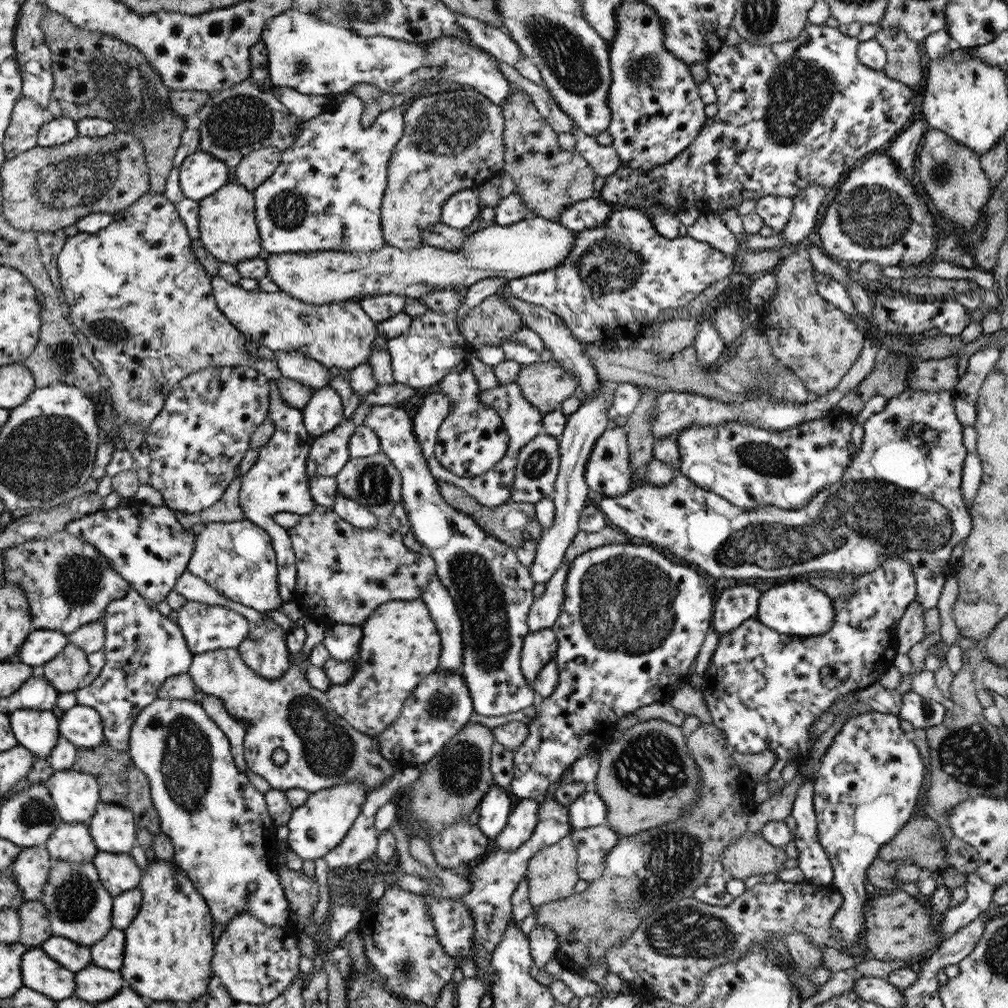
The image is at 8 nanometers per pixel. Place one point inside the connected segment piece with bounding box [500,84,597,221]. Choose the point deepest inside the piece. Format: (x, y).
(542, 167)

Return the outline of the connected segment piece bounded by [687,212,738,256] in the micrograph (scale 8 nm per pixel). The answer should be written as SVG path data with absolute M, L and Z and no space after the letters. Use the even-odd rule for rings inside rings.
M718 212L700 215L692 226L688 226L687 234L698 241L712 245L726 255L736 254L737 240L734 238L734 233L726 227Z

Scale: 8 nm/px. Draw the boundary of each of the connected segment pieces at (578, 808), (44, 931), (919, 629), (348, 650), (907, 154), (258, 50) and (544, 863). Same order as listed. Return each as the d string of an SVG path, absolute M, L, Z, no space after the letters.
M596 790L584 792L568 806L570 824L575 829L608 825L608 807Z
M24 901L17 912L21 921L19 944L28 950L41 947L53 936L46 908L41 901Z
M918 600L908 604L897 626L897 652L908 654L909 650L922 642L925 637L924 618L922 618L922 606Z
M335 623L326 626L322 643L330 651L330 656L340 661L348 661L357 656L360 640L362 625Z
M921 115L918 119L913 119L904 130L892 140L890 146L886 148L888 155L894 159L898 171L906 175L915 185L915 163L918 144L922 136L929 129L928 121Z
M258 41L252 48L252 75L237 87L212 94L196 117L200 132L199 150L210 152L227 165L238 166L249 152L266 147L288 149L301 134L301 122L281 103L277 96L278 86L269 76L268 48Z
M566 834L562 840L536 851L536 854L530 858L525 876L528 877L528 896L533 909L538 909L539 906L550 902L566 899L567 896L572 895L574 886L579 880L579 874L577 854L571 834Z

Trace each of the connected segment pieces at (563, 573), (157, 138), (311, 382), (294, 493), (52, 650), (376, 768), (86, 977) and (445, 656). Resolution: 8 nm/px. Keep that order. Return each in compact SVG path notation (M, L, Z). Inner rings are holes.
M562 564L555 576L545 584L545 592L535 598L530 606L527 625L530 631L553 628L556 618L560 616L562 600L564 600L564 586L568 577L571 564Z
M48 9L41 21L45 42L52 52L51 72L54 83L53 92L50 94L46 108L49 117L70 117L77 122L86 118L103 118L111 122L117 132L128 132L137 137L146 150L146 164L149 166L149 176L152 182L150 189L164 194L170 171L173 170L173 156L177 154L177 148L181 144L182 132L185 132L191 123L184 120L184 117L172 113L169 102L172 90L165 85L163 78L150 65L150 61L138 47L126 44L126 41L110 33L78 27L69 18L54 10Z
M276 351L274 364L286 378L320 389L330 384L330 372L324 364L300 351Z
M278 388L270 394L269 419L274 422L276 431L270 441L260 448L260 456L255 464L240 476L242 487L238 494L238 504L248 520L261 525L271 536L272 546L277 561L278 594L283 601L290 601L294 594L297 569L295 555L291 546L287 529L274 522L274 515L279 512L291 512L297 515L310 514L315 502L310 495L309 479L306 469L307 459L314 438L308 435L303 424L304 414L288 406L282 398Z
M32 629L21 650L18 650L18 659L28 666L42 668L43 665L61 654L69 643L65 633L54 629Z
M218 648L194 655L193 666L189 667L187 673L193 677L194 684L204 694L221 698L229 712L246 723L244 742L246 764L270 783L272 789L286 791L290 788L302 788L309 793L316 793L325 788L340 786L344 782L358 780L364 782L366 789L370 790L381 786L380 784L386 778L390 779L398 769L396 762L390 762L379 753L370 736L355 729L345 717L338 716L338 713L334 712L328 692L313 688L306 678L306 672L298 663L290 664L289 670L282 677L266 679L261 674L255 673L242 660L238 648ZM276 748L282 748L288 755L286 763L280 766L272 759Z
M91 964L76 974L76 996L96 1004L118 994L125 984L121 972L113 972Z
M432 576L430 585L422 591L424 604L430 611L432 620L438 627L440 639L442 639L442 652L440 652L440 664L436 671L456 671L462 675L462 620L448 589L442 585L440 577Z

